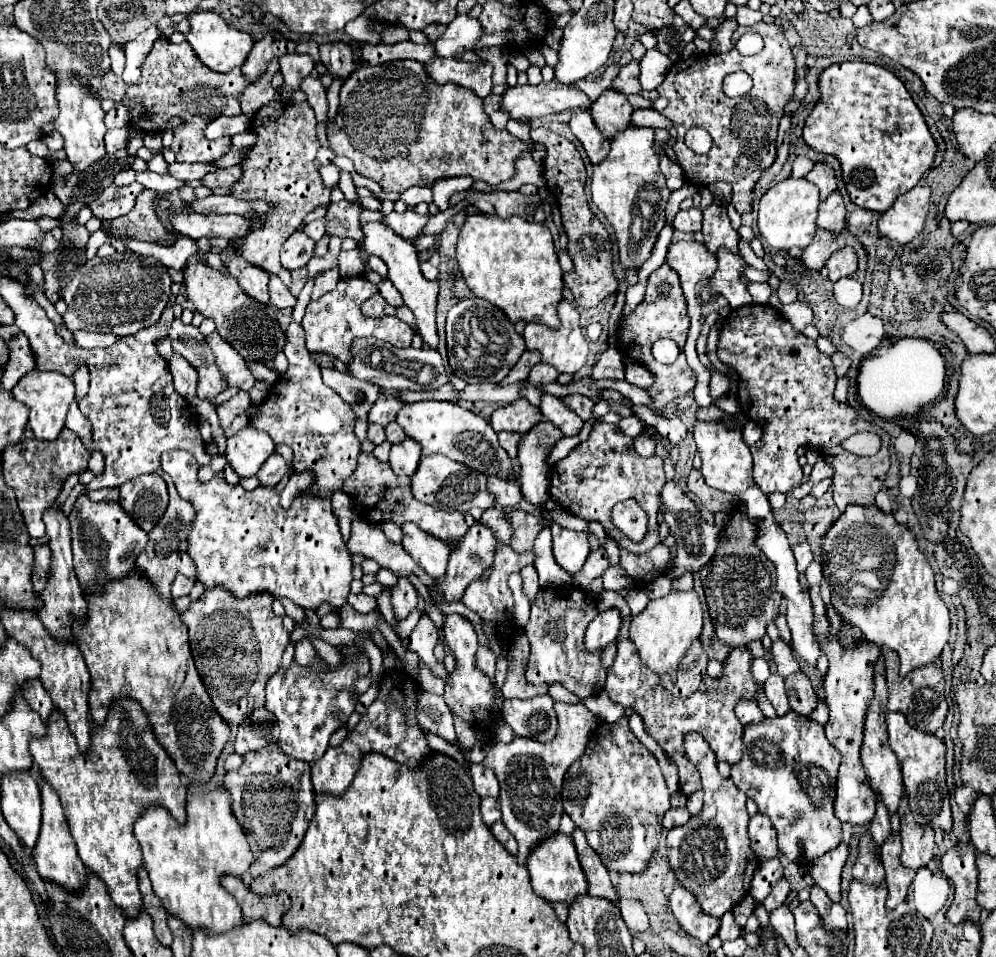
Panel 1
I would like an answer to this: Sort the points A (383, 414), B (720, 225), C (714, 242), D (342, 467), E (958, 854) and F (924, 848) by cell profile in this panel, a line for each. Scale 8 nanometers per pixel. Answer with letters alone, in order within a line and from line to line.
A
B C
D
E
F

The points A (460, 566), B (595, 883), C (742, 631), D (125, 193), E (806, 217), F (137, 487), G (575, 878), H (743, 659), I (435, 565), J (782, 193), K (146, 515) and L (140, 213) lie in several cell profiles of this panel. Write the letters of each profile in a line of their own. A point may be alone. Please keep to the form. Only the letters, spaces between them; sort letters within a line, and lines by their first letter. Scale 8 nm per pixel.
A
B
C
D
E J
F K
G
H
I
L

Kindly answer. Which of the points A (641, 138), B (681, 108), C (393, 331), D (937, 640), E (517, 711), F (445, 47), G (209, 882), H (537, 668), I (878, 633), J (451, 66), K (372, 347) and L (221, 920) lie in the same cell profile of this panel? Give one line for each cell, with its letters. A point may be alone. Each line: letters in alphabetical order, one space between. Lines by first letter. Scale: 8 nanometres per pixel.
A
B
C
D I
E
F
G L
H
J
K

